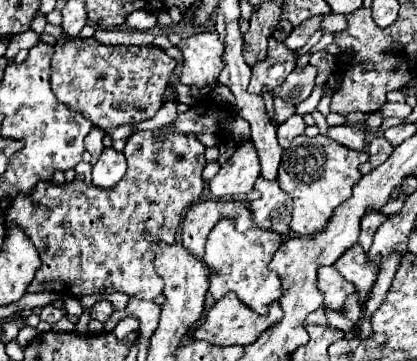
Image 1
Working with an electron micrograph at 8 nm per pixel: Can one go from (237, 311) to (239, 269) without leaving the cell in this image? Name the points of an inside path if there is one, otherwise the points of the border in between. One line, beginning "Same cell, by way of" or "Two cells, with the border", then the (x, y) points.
Two cells, with the border (216, 301), (221, 300), (228, 293), (234, 292), (239, 297), (239, 300), (251, 308), (253, 312), (265, 315), (271, 302), (278, 300)

